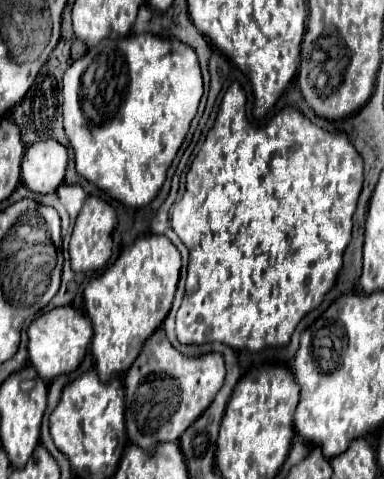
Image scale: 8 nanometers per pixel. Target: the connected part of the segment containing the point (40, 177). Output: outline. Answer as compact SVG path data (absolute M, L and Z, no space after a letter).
M57 140L27 146L21 164L21 182L37 194L55 192L57 186L63 184L67 158L67 148Z

